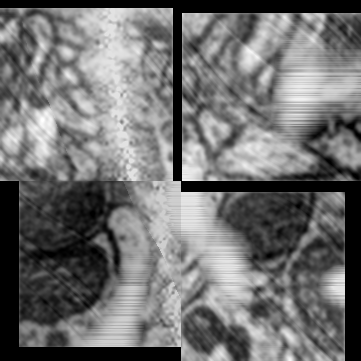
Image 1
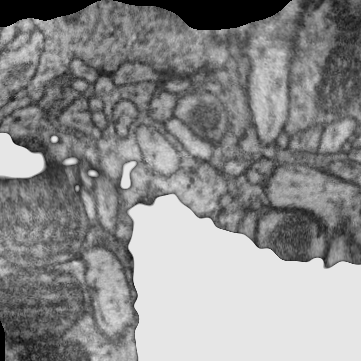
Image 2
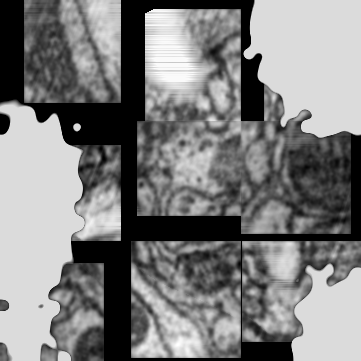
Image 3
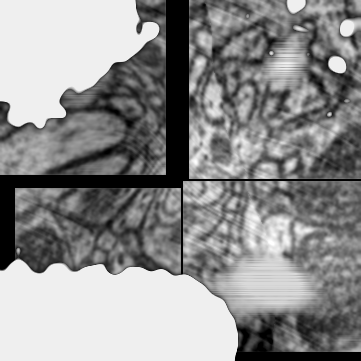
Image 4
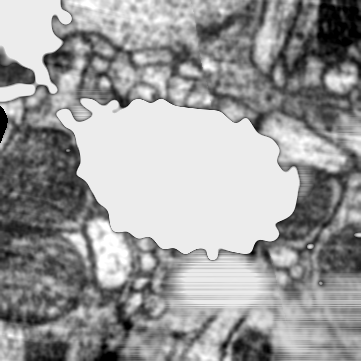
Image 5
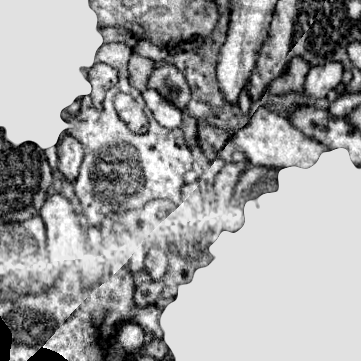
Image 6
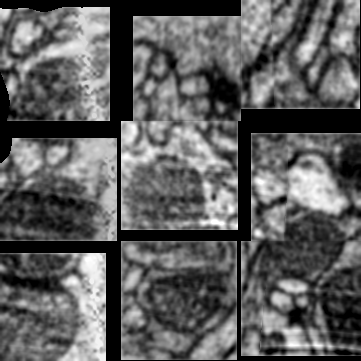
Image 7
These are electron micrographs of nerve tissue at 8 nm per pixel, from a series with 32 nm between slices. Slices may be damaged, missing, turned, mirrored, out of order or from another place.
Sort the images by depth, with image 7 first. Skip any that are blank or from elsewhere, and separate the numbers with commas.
7, 1, 5, 6, 3, 2, 4

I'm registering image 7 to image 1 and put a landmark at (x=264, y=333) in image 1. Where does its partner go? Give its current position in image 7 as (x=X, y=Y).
(x=296, y=340)

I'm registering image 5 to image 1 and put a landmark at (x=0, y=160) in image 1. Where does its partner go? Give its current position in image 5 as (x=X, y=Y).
(x=21, y=117)

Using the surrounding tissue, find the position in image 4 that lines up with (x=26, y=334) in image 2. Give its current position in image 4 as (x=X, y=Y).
(x=355, y=292)

